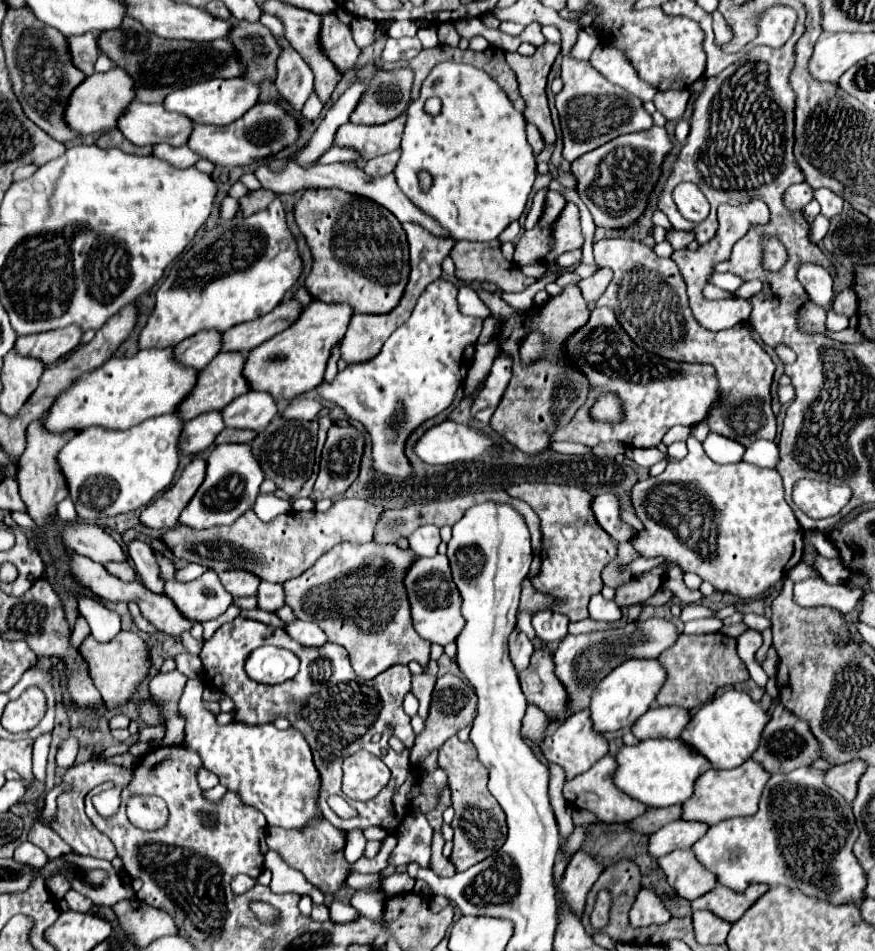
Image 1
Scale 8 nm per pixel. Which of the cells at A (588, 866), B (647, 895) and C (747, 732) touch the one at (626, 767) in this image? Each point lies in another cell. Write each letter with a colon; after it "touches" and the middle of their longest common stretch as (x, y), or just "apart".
A: apart
B: apart
C: touches (695, 750)

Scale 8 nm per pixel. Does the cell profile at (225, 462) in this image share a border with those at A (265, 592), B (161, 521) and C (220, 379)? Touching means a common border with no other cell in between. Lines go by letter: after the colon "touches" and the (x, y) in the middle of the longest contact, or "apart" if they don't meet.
A: apart
B: touches (197, 489)
C: apart

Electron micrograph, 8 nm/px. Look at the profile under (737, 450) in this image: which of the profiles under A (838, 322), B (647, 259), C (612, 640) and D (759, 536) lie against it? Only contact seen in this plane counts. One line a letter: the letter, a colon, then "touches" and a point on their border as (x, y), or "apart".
A: apart
B: touches (731, 438)
C: apart
D: touches (714, 460)

